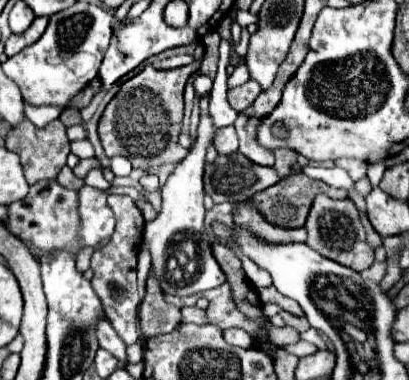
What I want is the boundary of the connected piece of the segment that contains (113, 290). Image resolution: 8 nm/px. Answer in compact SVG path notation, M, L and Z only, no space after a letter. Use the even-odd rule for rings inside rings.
M108 195L108 207L116 217L116 231L110 243L102 249L96 249L92 255L92 287L102 299L104 311L112 327L124 339L126 345L138 343L138 327L136 327L136 311L138 311L138 291L136 291L136 255L142 243L144 217L134 205L134 201L126 195Z

